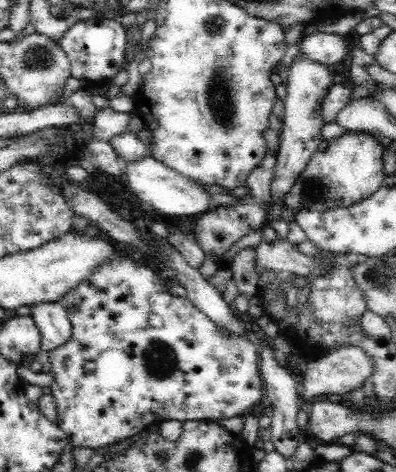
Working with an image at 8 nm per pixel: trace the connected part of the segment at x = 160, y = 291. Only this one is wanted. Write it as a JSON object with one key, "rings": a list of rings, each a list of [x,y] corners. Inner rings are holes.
{"rings":[[[120,255],[118,258],[104,263],[94,269],[92,276],[88,280],[82,281],[76,288],[68,291],[62,297],[62,304],[66,306],[69,319],[72,323],[72,336],[70,340],[62,345],[47,352],[47,359],[51,363],[50,372],[53,381],[49,385],[51,395],[57,406],[57,418],[55,420],[58,429],[65,435],[66,442],[71,444],[75,451],[77,448],[95,450],[110,444],[115,444],[120,440],[135,436],[145,427],[152,424],[163,423],[164,421],[177,420],[187,422],[196,420],[197,422],[208,421],[210,419],[224,420],[230,417],[240,416],[246,409],[260,401],[264,392],[264,384],[259,375],[259,356],[257,345],[253,344],[247,336],[237,336],[225,332],[217,327],[211,320],[205,317],[186,297],[176,296],[167,292],[163,288],[163,281],[157,276],[157,272],[151,270],[147,264],[135,261],[133,257]],[[149,315],[159,315],[163,319],[162,327],[152,327],[149,324]]]}

